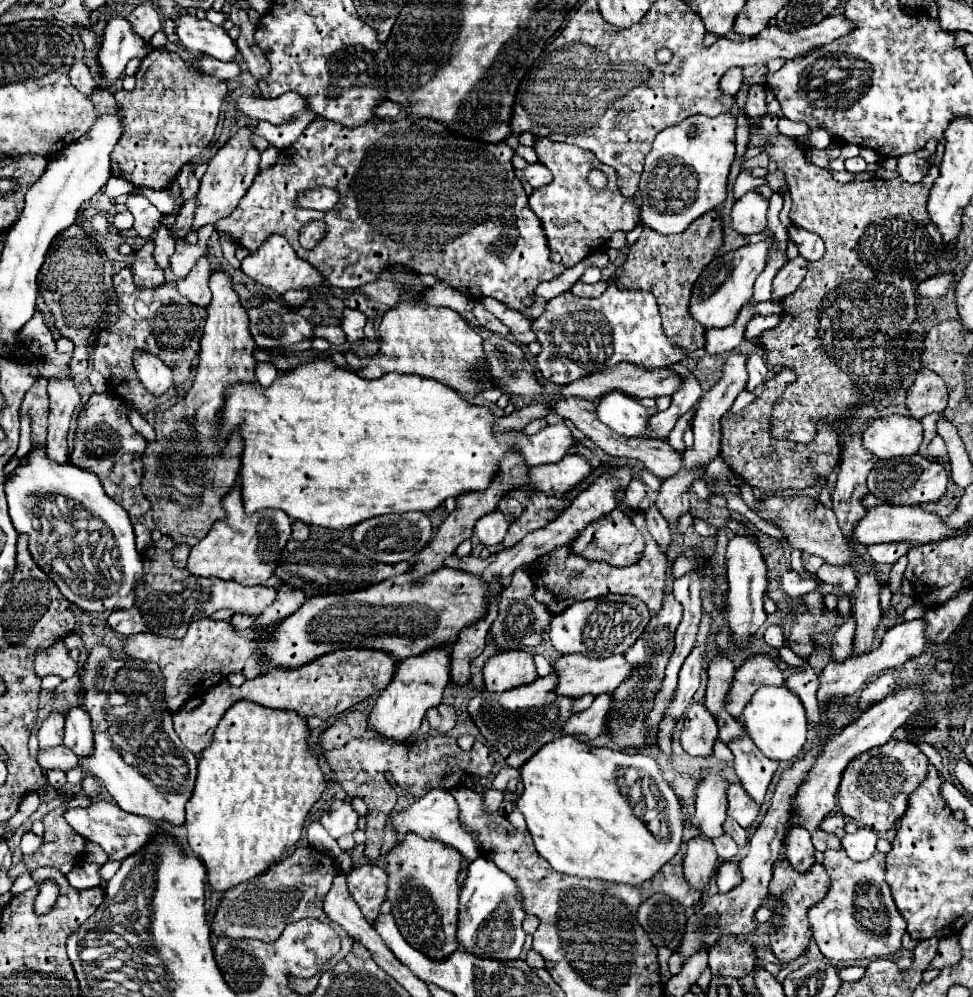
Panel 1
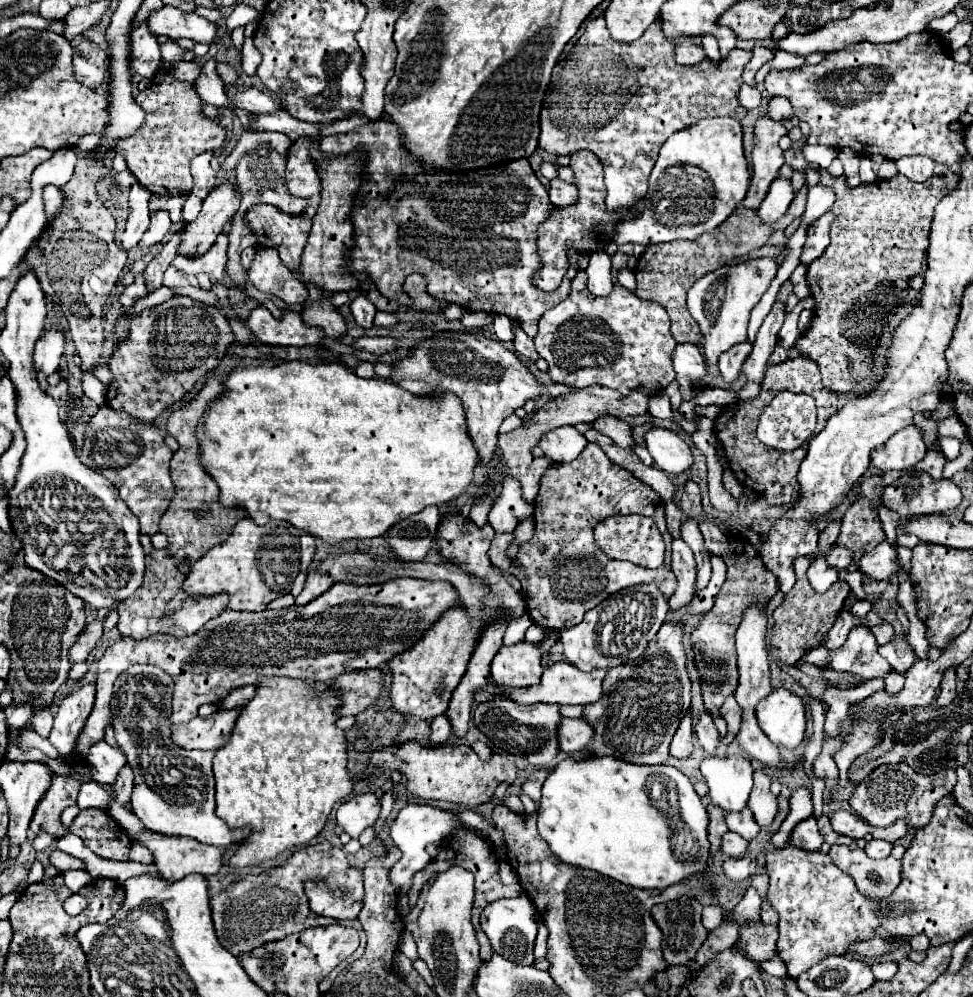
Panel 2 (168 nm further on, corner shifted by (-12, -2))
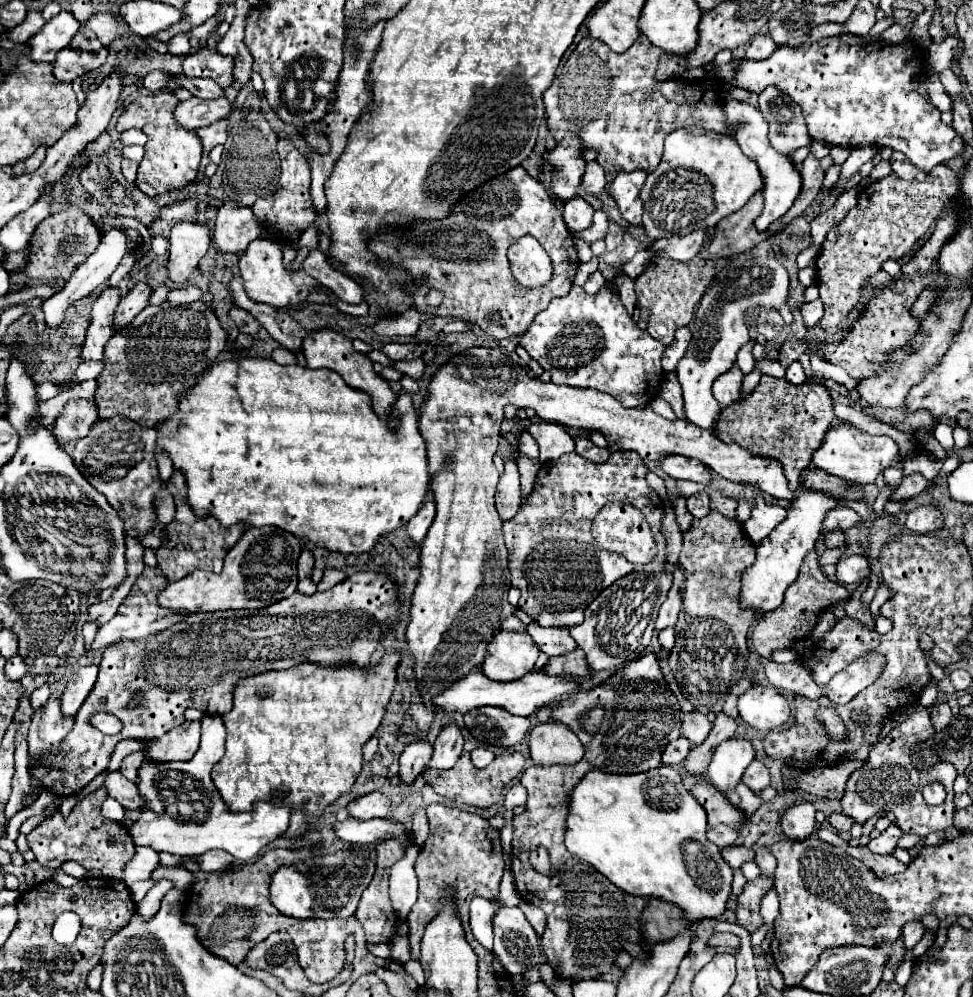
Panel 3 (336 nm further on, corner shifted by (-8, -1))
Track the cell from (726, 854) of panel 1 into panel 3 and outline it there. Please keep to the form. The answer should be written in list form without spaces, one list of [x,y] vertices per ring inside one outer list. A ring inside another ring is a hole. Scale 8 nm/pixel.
[[[717,825],[717,827],[709,827],[707,829],[707,837],[711,843],[715,843],[717,847],[731,847],[737,839],[737,831],[731,829],[731,827],[725,827],[725,825]]]

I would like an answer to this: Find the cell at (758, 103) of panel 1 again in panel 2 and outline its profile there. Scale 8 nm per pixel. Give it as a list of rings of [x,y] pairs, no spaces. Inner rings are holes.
[[[767,112],[757,118],[753,130],[753,150],[751,150],[751,186],[741,202],[745,208],[757,210],[765,198],[769,184],[777,178],[777,170],[783,166],[783,150],[779,148],[779,138],[787,134],[781,122],[775,122]]]

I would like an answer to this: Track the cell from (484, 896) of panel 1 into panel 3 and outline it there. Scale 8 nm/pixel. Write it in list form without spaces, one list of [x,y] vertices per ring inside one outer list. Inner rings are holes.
[[[503,907],[493,919],[493,929],[493,953],[511,975],[517,973],[517,965],[525,971],[537,967],[539,939],[519,907]]]

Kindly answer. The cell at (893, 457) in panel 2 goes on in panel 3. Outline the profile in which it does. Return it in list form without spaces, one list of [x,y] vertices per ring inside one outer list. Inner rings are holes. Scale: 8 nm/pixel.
[[[841,423],[837,427],[831,427],[825,433],[825,439],[819,445],[819,449],[813,451],[813,465],[841,479],[849,479],[851,483],[867,485],[867,483],[873,483],[875,477],[883,473],[885,467],[895,463],[897,457],[899,457],[899,447],[891,437],[873,437],[873,435],[861,433],[849,423]]]

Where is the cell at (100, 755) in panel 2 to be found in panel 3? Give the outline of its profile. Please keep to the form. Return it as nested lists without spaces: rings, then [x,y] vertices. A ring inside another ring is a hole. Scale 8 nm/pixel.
[[[119,771],[107,773],[105,777],[105,789],[109,793],[109,797],[117,799],[125,809],[143,809],[145,801],[137,791],[137,783],[125,779]]]

